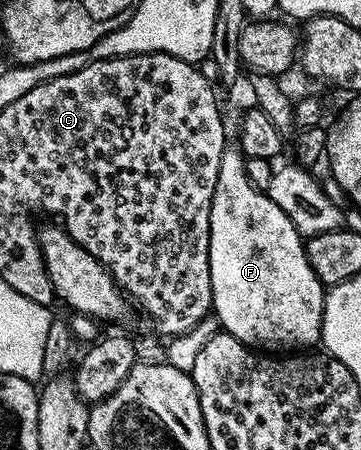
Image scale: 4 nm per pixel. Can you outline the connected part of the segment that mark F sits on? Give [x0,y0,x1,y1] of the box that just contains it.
[209,146,326,353]

